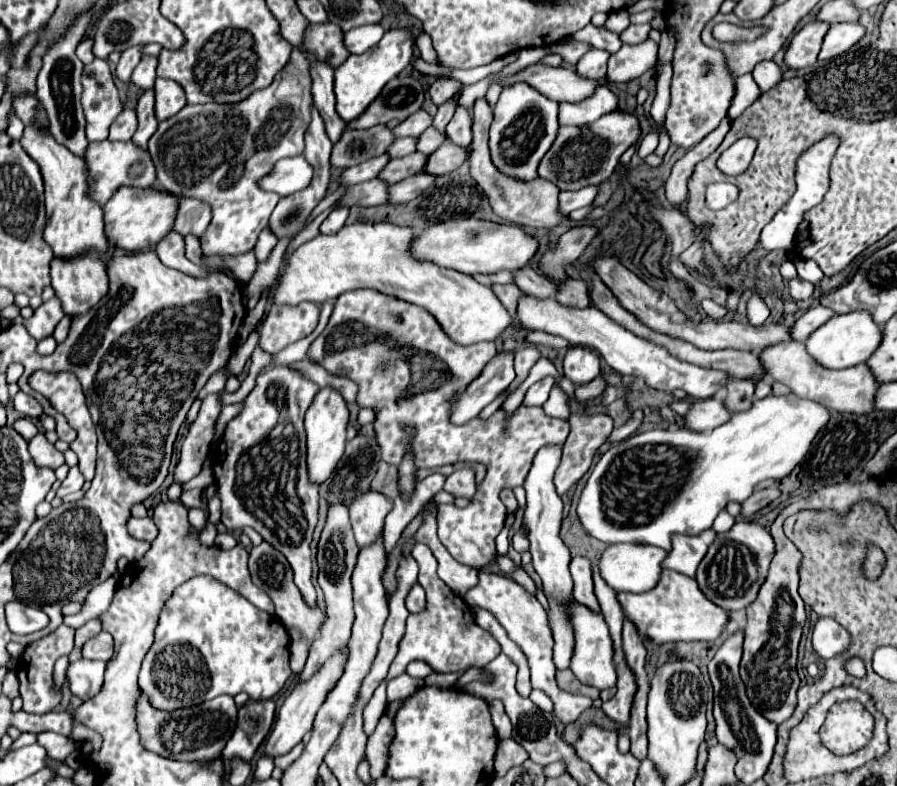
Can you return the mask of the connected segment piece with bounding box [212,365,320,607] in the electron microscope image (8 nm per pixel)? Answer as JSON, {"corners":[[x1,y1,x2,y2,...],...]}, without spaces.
{"corners":[[276,365,264,369,254,391,244,401,244,411,234,417,218,443,218,455,214,461,214,479,222,499,222,523,230,529,242,529,246,525,254,527,268,543,272,543,294,569,294,583,300,589,306,605,314,607,316,591,310,581,312,563,310,563,310,541,318,521,318,485,308,481,308,463,306,463,306,433,304,433,304,413,310,407,316,391,320,387,314,381,308,381,292,365]]}

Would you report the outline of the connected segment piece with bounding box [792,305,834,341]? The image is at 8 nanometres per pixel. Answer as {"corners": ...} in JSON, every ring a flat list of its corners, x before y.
{"corners":[[816,305,812,309,808,309,792,327,792,337,796,341,806,341,818,327,822,327,830,317,834,315,834,311,830,311,828,307]]}

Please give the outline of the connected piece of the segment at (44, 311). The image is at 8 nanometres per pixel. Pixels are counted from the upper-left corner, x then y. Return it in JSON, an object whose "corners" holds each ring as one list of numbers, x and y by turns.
{"corners":[[52,297,50,301,42,303,34,315,30,319,23,319,21,315,13,319,13,324,21,323,28,329,28,333,34,337,34,339,44,339,48,335,54,333,54,327,58,325,58,321,64,317,64,309,62,309,62,301]]}

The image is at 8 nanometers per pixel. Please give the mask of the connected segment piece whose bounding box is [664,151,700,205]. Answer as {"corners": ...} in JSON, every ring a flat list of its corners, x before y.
{"corners":[[690,151,676,161,676,165,672,167,672,173,664,185,666,189,666,199,674,205,682,205,684,199,686,199,686,181,688,177,692,175,692,169,694,165,698,163,700,159,690,159]]}

